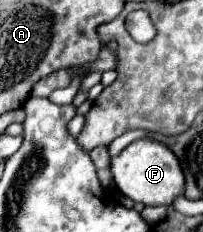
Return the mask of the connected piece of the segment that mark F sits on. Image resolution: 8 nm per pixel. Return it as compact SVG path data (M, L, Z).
M150 138L134 140L132 144L128 144L118 156L112 158L110 172L118 190L134 202L142 202L144 206L170 206L174 198L184 192L184 174L174 152Z

